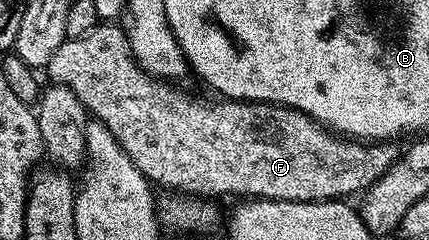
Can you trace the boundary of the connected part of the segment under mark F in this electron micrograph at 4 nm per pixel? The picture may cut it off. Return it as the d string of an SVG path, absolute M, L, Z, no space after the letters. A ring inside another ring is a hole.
M100 23L96 28L84 37L69 37L62 43L62 47L58 47L58 51L54 51L54 55L49 59L46 66L46 72L52 76L51 80L58 85L70 87L70 91L74 91L74 95L83 103L85 110L95 120L100 121L108 130L110 135L124 149L126 155L130 157L134 163L134 167L138 167L138 171L142 171L149 182L155 183L157 186L166 185L170 191L179 191L184 195L195 195L200 199L216 199L212 197L224 197L227 193L233 193L234 196L240 197L236 199L263 199L266 201L297 201L298 203L306 203L307 201L335 201L337 199L352 199L352 196L363 194L372 188L372 184L381 177L390 166L396 162L400 156L401 146L396 143L365 143L360 139L349 139L344 135L337 135L335 132L329 131L327 128L321 127L316 123L304 123L308 125L296 125L293 129L284 129L280 133L280 137L276 133L271 133L266 126L260 125L260 121L256 118L256 113L251 104L242 101L233 101L231 99L215 99L216 101L199 101L196 97L191 97L188 93L183 93L180 89L175 89L175 84L169 83L164 79L157 79L148 76L143 69L137 65L136 60L132 57L132 52L128 46L128 37L125 35L123 28L116 23Z

